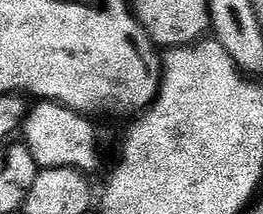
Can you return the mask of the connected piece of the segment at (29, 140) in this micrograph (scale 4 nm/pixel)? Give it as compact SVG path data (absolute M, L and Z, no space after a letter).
M38 102L28 108L23 124L23 141L27 149L31 149L31 157L35 157L38 168L75 169L82 173L90 173L101 163L101 155L97 152L97 135L88 118L80 111L73 111L61 103Z

